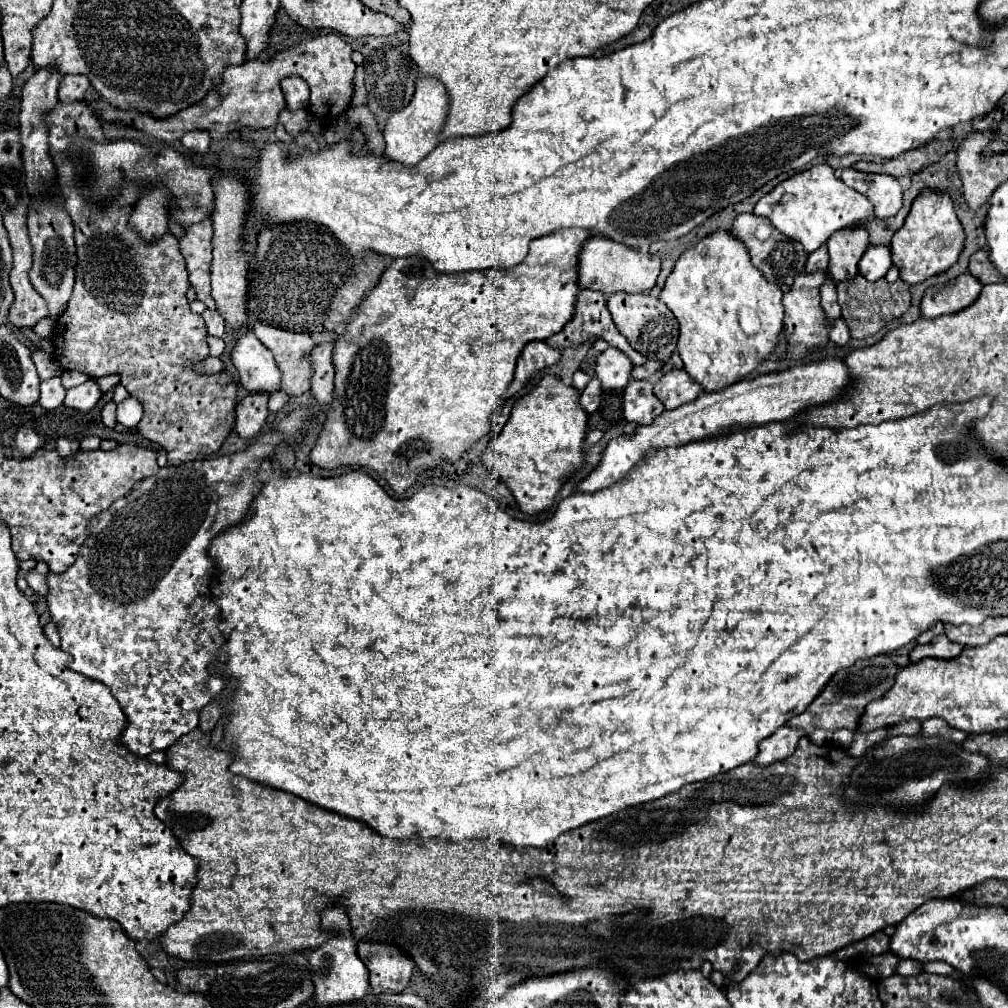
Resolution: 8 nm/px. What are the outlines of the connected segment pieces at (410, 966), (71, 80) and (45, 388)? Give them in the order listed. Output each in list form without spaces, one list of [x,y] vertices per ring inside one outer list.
[[[360,943],[358,957],[370,971],[370,987],[374,993],[402,993],[416,967],[398,947],[386,947],[384,943]]]
[[[64,75],[58,85],[58,99],[62,103],[82,101],[88,87],[90,87],[90,81],[86,75]]]
[[[52,377],[40,383],[40,405],[46,410],[52,410],[62,405],[62,381],[60,377]]]

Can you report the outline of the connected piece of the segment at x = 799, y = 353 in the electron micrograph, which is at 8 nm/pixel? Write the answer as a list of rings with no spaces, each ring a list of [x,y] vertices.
[[[822,271],[820,273],[800,273],[794,279],[790,291],[784,295],[784,299],[782,299],[786,305],[786,319],[784,319],[786,331],[784,333],[788,337],[790,347],[788,347],[788,357],[780,363],[780,369],[792,367],[796,363],[796,359],[800,359],[808,353],[808,349],[816,351],[818,347],[828,343],[828,333],[832,327],[824,325],[826,317],[824,317],[824,311],[820,307],[820,287],[824,281],[826,281],[826,273],[822,273]]]

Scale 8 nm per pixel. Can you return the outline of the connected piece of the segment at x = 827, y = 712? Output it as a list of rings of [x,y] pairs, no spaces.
[[[878,655],[872,659],[860,659],[852,667],[836,673],[826,689],[808,705],[808,709],[788,721],[788,727],[802,729],[806,733],[812,733],[814,729],[826,729],[826,731],[838,731],[838,729],[850,729],[856,731],[856,719],[864,713],[864,707],[872,699],[880,699],[888,689],[892,689],[892,683],[896,679],[896,671],[900,665],[896,665],[890,657]]]

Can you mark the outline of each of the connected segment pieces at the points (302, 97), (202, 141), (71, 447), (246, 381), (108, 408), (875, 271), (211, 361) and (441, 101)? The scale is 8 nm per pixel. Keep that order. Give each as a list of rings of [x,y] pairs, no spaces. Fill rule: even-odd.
[[[284,77],[280,81],[288,109],[296,111],[296,109],[308,109],[308,99],[310,99],[310,89],[306,85],[304,79],[300,77]]]
[[[196,131],[196,133],[186,133],[182,139],[182,145],[196,153],[196,155],[204,155],[208,151],[208,143],[210,143],[210,135],[206,131]]]
[[[59,439],[56,443],[55,450],[60,456],[65,457],[66,455],[71,455],[76,453],[80,449],[80,443],[74,439]]]
[[[244,331],[232,351],[232,363],[240,373],[240,383],[250,393],[274,393],[280,389],[280,369],[272,353],[254,337]]]
[[[106,403],[102,409],[102,421],[106,427],[116,427],[116,403]]]
[[[870,245],[860,259],[860,275],[868,281],[886,277],[890,267],[892,267],[892,253],[890,247],[884,245],[876,245],[876,247]]]
[[[208,356],[203,361],[196,364],[192,364],[192,368],[195,371],[198,371],[198,373],[212,374],[223,371],[224,366],[220,358]]]
[[[430,77],[420,79],[416,83],[416,93],[414,93],[412,101],[400,113],[394,113],[386,123],[384,157],[390,161],[398,161],[406,167],[414,167],[438,145],[438,135],[444,125],[446,113],[448,113],[448,95],[446,95],[444,85],[436,79],[430,79]]]

